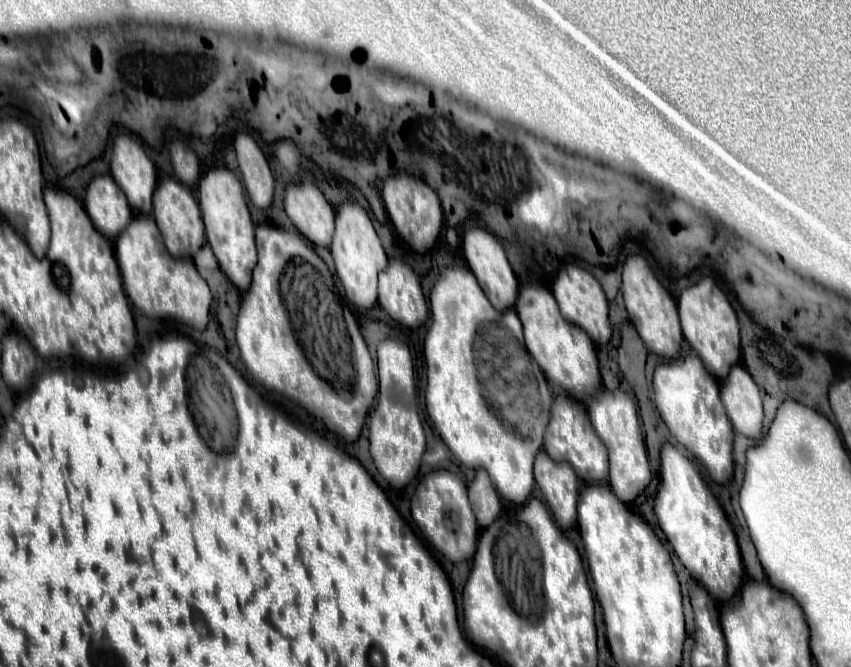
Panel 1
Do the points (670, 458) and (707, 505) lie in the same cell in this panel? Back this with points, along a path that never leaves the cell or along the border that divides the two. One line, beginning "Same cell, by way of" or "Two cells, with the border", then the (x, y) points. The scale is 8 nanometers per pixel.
Same cell, by way of (696, 502)

